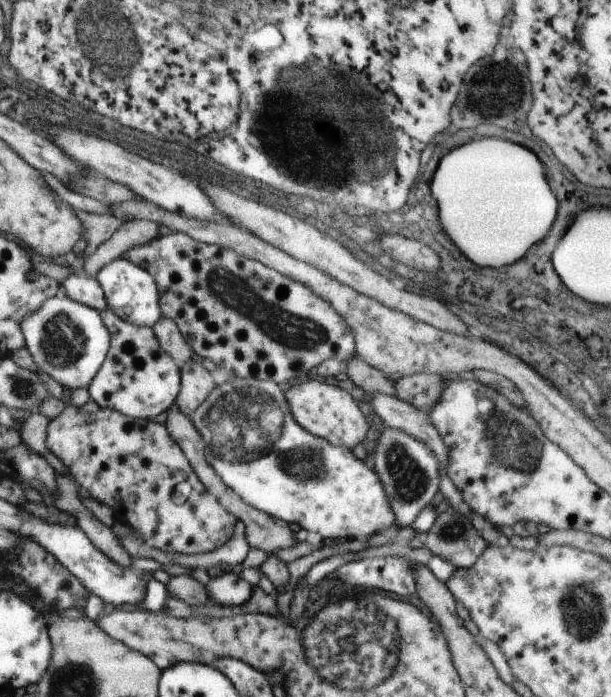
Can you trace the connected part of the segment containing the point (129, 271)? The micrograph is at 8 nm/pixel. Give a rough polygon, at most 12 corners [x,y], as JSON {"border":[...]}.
{"border":[[130,259],[102,269],[111,309],[136,326],[164,316],[155,276]]}

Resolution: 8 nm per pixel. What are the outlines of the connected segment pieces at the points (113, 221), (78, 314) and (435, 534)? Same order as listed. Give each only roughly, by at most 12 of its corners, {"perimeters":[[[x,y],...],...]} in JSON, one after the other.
{"perimeters":[[[79,210],[85,258],[94,256],[125,223],[110,213]],[[68,294],[24,320],[39,369],[72,392],[113,348],[104,314]],[[450,508],[421,543],[433,555],[474,566],[489,546],[472,517]]]}

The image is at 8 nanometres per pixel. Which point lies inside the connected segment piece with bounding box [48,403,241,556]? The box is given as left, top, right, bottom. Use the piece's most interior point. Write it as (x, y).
(135, 466)

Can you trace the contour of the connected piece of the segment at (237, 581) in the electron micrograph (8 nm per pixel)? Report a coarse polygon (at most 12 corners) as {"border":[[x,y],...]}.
{"border":[[227,569],[206,586],[212,602],[240,606],[254,598],[254,584]]}

